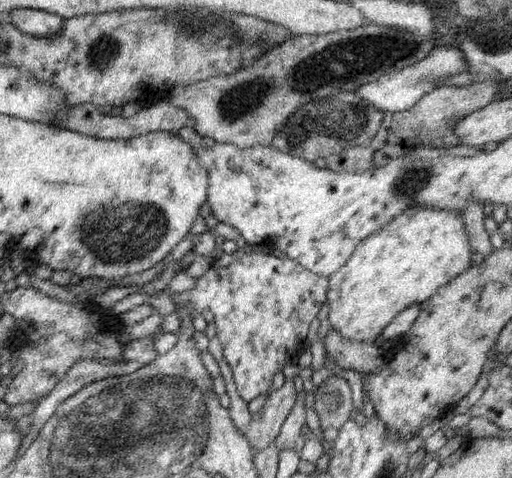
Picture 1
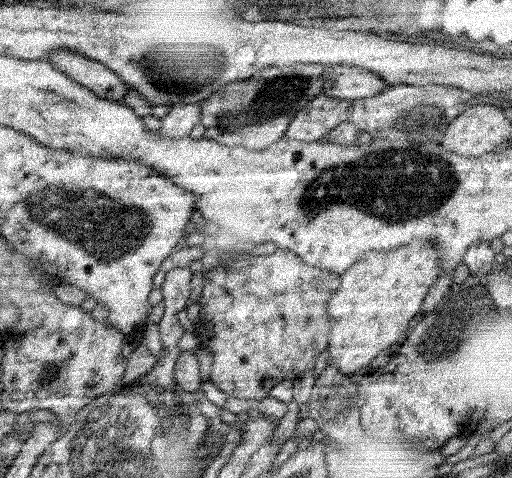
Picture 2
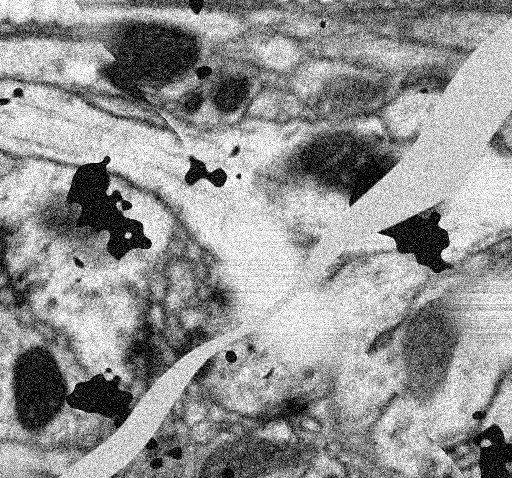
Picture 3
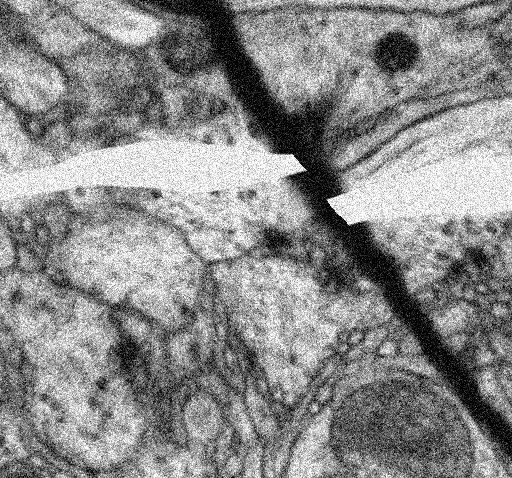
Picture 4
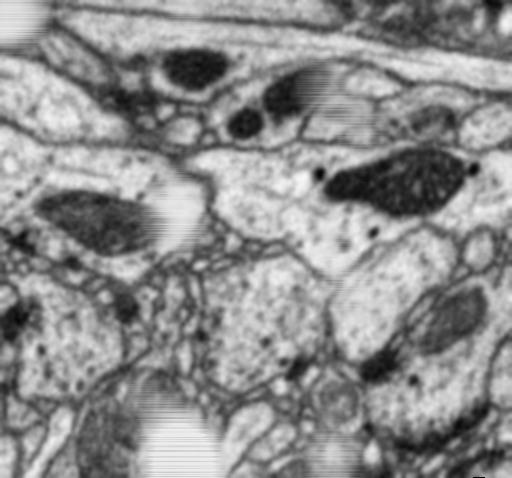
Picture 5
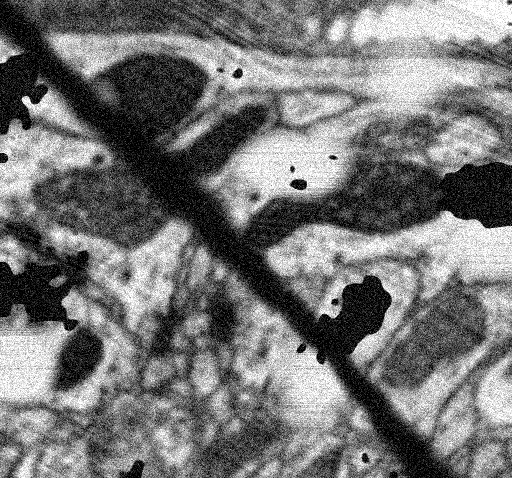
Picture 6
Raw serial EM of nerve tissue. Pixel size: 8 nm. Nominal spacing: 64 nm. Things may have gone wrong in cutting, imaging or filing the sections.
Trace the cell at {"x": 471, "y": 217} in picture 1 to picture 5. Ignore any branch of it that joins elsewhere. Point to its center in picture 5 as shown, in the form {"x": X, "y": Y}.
{"x": 478, "y": 251}

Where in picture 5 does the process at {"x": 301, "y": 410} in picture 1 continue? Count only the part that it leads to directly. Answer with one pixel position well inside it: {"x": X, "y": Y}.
{"x": 275, "y": 443}

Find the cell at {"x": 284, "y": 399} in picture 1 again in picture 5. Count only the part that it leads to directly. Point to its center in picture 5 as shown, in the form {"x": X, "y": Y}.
{"x": 251, "y": 421}

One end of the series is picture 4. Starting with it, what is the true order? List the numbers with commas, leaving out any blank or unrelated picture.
4, 1, 5, 2, 6, 3

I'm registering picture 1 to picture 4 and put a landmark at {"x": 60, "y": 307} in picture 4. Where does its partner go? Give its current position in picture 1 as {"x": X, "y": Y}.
{"x": 477, "y": 286}

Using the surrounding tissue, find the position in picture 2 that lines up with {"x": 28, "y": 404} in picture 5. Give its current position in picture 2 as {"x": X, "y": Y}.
{"x": 15, "y": 410}

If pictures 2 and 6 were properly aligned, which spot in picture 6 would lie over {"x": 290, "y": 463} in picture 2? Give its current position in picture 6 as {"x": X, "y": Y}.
{"x": 305, "y": 465}

